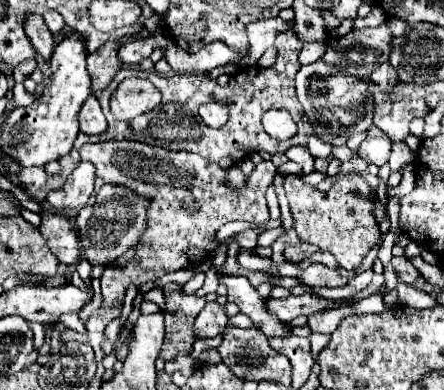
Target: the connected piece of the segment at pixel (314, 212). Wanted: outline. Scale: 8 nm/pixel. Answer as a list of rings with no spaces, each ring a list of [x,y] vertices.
[[[286,176],[284,188],[290,200],[290,208],[294,210],[298,238],[334,254],[338,264],[342,264],[346,270],[358,268],[366,254],[380,242],[382,232],[374,216],[376,200],[372,198],[372,186],[364,176],[344,176],[336,180],[336,184],[324,194],[318,194],[314,186],[306,184],[298,176]]]

